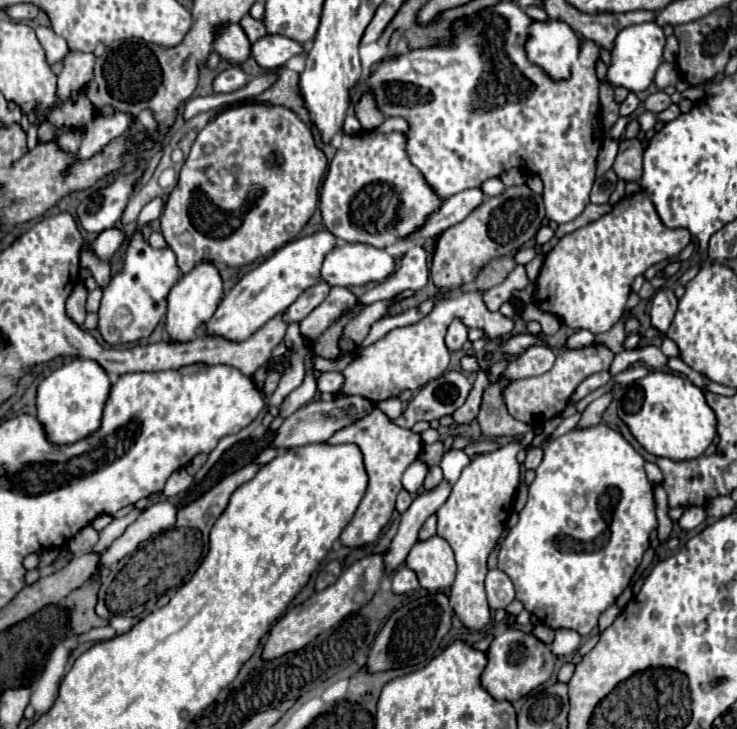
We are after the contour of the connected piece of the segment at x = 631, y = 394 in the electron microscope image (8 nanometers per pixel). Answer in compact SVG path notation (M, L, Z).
M650 371L642 381L624 387L618 417L648 453L674 461L700 457L716 437L716 413L708 407L702 389L686 377L666 371Z

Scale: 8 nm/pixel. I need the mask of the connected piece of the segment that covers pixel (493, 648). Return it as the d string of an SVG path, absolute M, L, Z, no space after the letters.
M506 629L492 641L488 649L488 665L482 673L482 687L494 697L494 699L506 699L506 701L518 701L526 693L530 693L534 687L548 681L548 677L554 671L554 655L548 645L540 643L536 637L520 631L520 629Z

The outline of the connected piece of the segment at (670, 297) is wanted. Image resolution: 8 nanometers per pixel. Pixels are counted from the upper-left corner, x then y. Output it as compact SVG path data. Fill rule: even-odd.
M660 289L660 291L656 291L656 295L652 299L650 319L652 319L652 325L658 327L662 333L668 331L668 327L674 319L676 303L678 303L678 299L676 299L672 289Z

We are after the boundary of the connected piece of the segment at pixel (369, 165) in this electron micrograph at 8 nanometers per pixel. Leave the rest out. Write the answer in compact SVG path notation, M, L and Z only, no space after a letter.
M396 131L342 135L320 191L324 225L332 235L350 243L368 243L384 249L416 231L440 207L440 199L410 163L404 143L406 137Z

